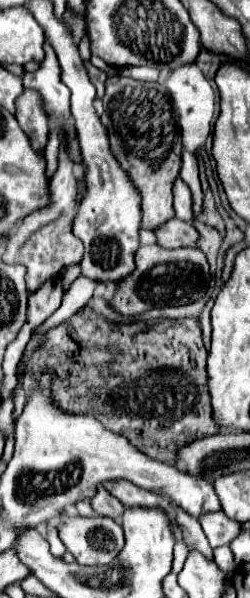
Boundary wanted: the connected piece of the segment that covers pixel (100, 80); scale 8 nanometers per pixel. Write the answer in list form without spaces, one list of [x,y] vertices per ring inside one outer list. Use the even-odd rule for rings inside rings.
[[[84,61],[84,67],[86,67],[86,71],[88,71],[88,75],[90,75],[90,81],[94,83],[94,87],[96,87],[96,91],[98,91],[98,99],[102,99],[102,95],[104,95],[104,81],[106,81],[106,73],[104,71],[100,71],[100,69],[96,69],[90,61]]]

